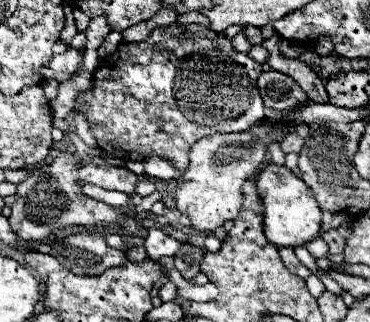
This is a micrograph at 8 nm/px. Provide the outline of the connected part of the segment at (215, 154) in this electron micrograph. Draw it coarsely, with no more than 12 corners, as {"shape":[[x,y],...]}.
{"shape":[[271,116],[189,150],[175,208],[195,232],[233,220],[241,186],[291,128]]}

